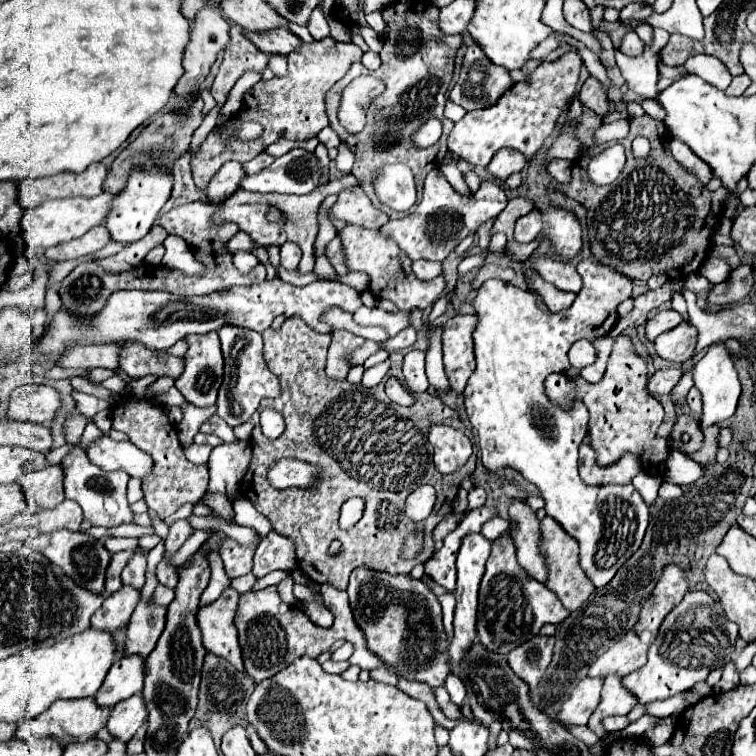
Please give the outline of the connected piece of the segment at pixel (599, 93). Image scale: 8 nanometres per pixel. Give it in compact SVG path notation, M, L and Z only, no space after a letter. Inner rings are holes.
M588 77L582 83L582 87L578 91L578 99L596 113L606 113L608 111L608 97L602 89L602 83L596 77Z

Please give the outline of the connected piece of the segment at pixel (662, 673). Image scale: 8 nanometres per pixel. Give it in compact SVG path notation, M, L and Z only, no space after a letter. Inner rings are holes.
M690 591L664 619L656 641L650 645L648 663L636 669L632 675L626 675L624 687L628 687L640 703L666 699L676 693L688 691L696 683L706 681L710 671L732 661L736 639L738 627L736 623L726 619L720 603L714 601L708 591ZM674 625L680 627L674 629Z

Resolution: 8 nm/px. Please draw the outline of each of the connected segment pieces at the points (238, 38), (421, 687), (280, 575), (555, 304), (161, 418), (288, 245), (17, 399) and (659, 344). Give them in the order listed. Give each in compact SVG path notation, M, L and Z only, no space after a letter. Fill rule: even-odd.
M232 25L230 27L230 43L224 49L224 59L220 65L220 71L214 79L212 85L212 95L216 99L216 103L224 105L230 89L236 85L236 81L248 73L248 71L256 71L256 73L264 73L264 69L268 67L268 55L264 55L262 51L250 51L252 43L250 39L242 33L240 25Z
M398 677L398 689L402 689L406 695L414 697L414 699L420 699L426 703L426 707L430 709L430 713L434 715L434 719L438 721L438 725L446 727L446 729L452 729L456 725L456 721L450 721L448 717L444 717L444 713L440 711L434 695L432 695L432 689L426 685L426 683L420 683L420 681L410 681L410 679L404 679L404 677Z
M272 571L272 573L268 573L266 577L262 577L256 585L254 585L254 589L262 589L262 587L268 587L268 585L278 585L282 579L286 579L290 573L288 571Z
M526 271L526 281L528 281L530 289L534 289L538 295L544 297L544 301L546 301L550 311L562 311L562 309L566 309L574 301L574 297L576 297L576 293L566 293L566 291L554 287L552 283L544 281L534 271Z
M126 397L120 403L116 403L112 409L112 427L118 431L124 431L138 449L152 455L154 473L148 479L144 479L142 489L144 489L148 507L156 511L160 519L166 519L168 515L178 511L182 505L198 503L204 497L208 487L208 467L194 465L186 459L184 449L178 441L178 433L174 425L168 421L162 407L156 407L146 399Z
M286 242L280 248L280 258L282 266L286 267L287 270L295 269L295 264L297 263L299 256L295 255L296 253L292 252L291 250L295 249L295 243L293 242ZM290 251L290 252L289 252ZM297 258L297 259L295 259Z
M24 385L12 391L8 417L32 423L52 423L62 407L60 393L50 385Z
M684 321L678 327L674 327L672 331L660 335L654 341L654 345L656 345L656 353L662 359L684 363L694 355L696 339L698 339L698 331L688 321Z

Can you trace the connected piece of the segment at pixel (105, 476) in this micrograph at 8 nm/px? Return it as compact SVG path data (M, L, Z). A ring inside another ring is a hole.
M76 447L74 451L70 451L64 459L62 459L62 467L64 467L64 491L68 499L74 499L82 511L84 511L84 519L90 521L96 527L118 527L122 523L132 523L134 521L134 511L130 509L130 503L126 499L126 485L130 481L130 477L124 471L114 471L114 473L106 473L100 467L96 467L94 463L88 461L86 453Z

